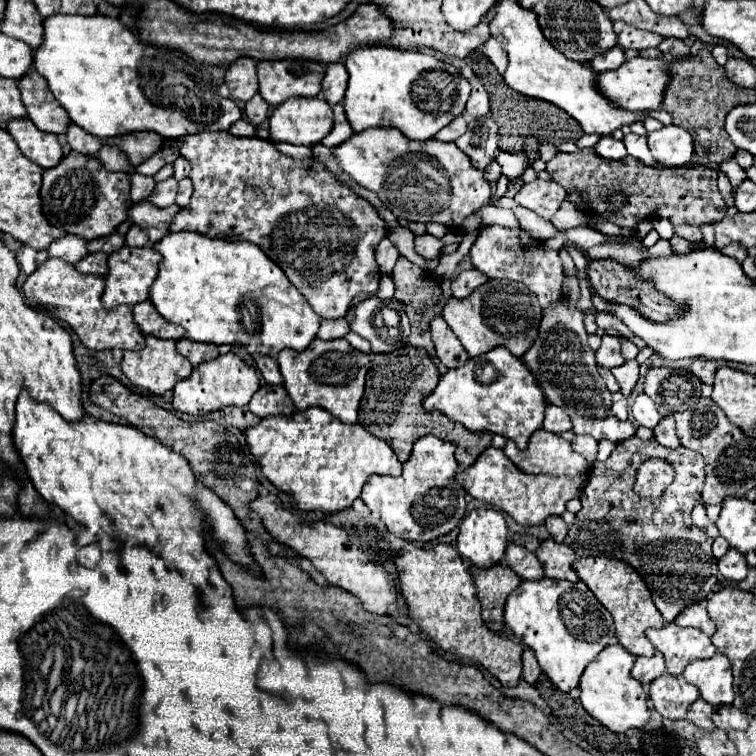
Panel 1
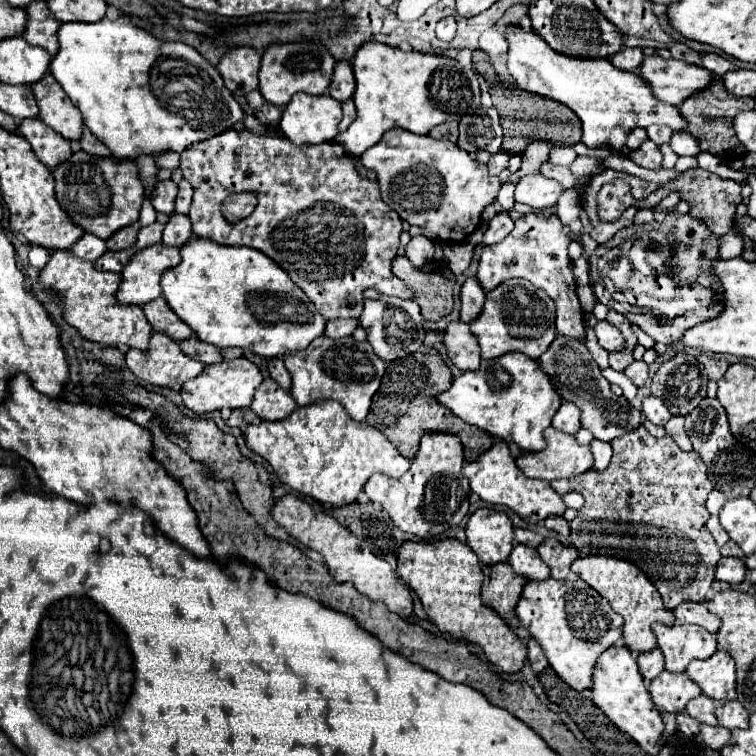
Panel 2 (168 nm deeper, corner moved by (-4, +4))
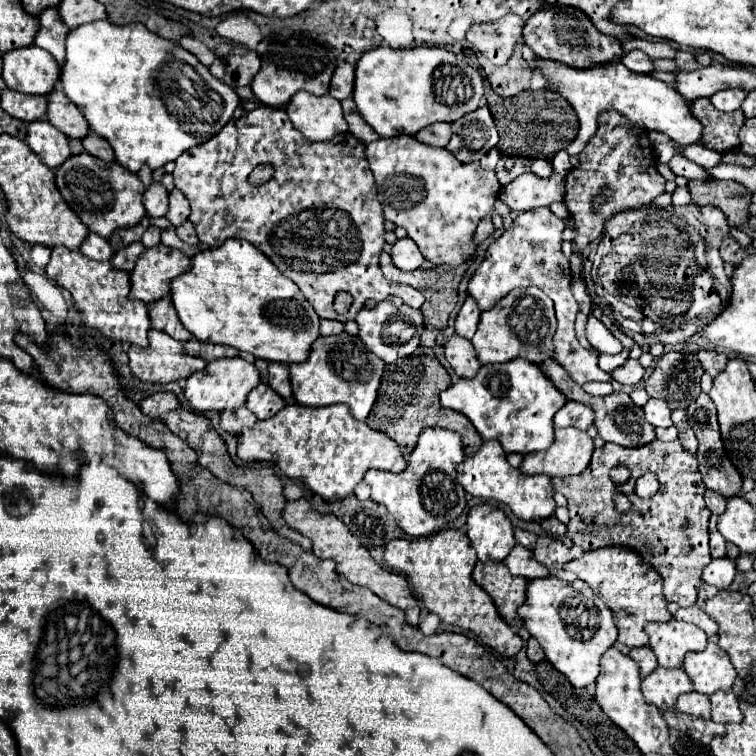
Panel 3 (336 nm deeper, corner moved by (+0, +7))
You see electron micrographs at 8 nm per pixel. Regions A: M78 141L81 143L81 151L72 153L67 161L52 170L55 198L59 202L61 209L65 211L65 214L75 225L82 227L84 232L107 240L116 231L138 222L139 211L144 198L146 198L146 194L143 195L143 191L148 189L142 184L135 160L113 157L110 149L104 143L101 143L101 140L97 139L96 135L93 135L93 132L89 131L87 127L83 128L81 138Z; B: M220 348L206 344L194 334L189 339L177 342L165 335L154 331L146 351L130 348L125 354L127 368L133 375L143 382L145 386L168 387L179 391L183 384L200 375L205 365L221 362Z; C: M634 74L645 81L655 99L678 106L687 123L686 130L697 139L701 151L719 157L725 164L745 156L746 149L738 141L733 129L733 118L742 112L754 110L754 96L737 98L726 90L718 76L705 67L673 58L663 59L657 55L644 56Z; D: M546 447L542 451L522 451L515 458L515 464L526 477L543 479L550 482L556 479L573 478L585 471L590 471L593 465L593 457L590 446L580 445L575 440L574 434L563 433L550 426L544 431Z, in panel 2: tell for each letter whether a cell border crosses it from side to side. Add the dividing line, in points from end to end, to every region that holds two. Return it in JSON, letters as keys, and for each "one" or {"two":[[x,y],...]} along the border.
{"A":{"two":[[81,150],[96,156],[111,156]]},"B":{"two":[[179,342],[179,347],[186,354],[205,364]]},"C":{"two":[[714,76],[704,88],[687,96],[678,106]]},"D":"one"}

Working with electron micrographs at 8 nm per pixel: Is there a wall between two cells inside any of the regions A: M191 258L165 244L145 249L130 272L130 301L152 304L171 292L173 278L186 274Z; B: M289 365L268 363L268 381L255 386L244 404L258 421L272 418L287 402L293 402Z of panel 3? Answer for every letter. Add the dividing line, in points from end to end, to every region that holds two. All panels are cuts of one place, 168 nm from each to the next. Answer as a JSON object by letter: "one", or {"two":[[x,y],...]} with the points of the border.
{"A":"one","B":{"two":[[267,382],[276,392],[286,402]]}}

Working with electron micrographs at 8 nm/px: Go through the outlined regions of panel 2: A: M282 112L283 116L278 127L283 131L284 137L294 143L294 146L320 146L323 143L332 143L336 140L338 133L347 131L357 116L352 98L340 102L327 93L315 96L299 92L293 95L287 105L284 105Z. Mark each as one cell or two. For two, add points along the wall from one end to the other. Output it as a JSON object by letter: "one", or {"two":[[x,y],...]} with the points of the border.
{"A":{"two":[[342,102],[341,118],[337,125],[339,132]]}}

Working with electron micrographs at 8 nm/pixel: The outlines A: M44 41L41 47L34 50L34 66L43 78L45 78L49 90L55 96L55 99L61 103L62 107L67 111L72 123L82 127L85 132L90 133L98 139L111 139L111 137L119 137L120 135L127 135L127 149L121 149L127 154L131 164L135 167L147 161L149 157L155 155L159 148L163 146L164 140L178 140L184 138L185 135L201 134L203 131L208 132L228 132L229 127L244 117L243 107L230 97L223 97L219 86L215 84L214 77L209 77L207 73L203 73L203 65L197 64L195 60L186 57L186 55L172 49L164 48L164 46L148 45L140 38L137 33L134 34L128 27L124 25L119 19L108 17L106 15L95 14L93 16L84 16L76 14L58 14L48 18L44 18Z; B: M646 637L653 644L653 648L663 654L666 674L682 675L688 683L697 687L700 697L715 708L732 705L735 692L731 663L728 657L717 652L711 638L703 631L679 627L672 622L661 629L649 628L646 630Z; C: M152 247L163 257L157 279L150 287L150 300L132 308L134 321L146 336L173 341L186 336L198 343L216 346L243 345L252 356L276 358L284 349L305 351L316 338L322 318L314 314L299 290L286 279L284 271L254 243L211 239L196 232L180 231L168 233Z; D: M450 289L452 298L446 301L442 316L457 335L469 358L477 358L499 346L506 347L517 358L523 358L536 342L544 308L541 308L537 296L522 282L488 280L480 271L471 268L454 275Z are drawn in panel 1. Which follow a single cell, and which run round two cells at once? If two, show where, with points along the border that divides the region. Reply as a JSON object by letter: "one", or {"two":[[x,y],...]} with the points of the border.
{"A":{"two":[[127,135],[136,131],[151,131],[159,134],[164,139]]},"B":{"two":[[716,652],[707,658],[693,660],[682,671],[682,674]]},"C":{"two":[[149,300],[161,315],[179,325],[186,335]]},"D":{"two":[[488,280],[482,282],[467,297],[461,299],[452,298]]}}

